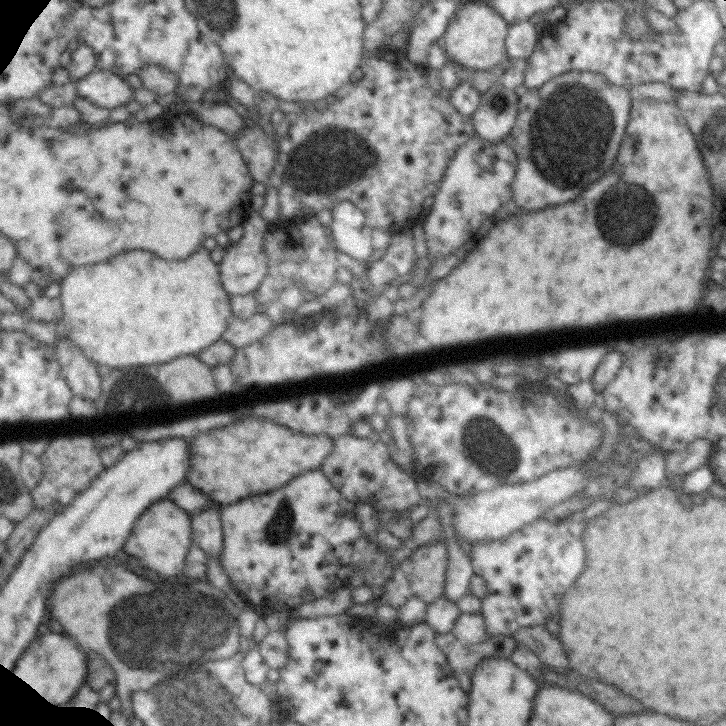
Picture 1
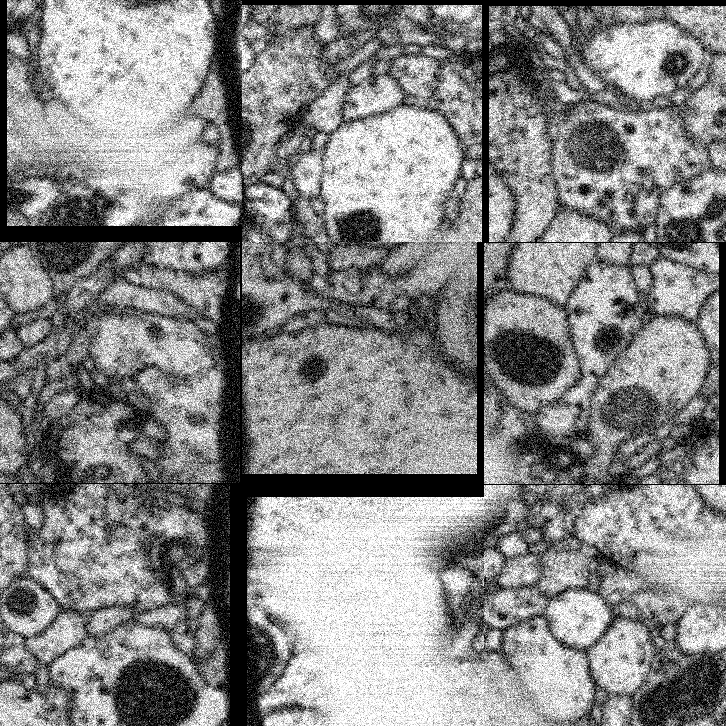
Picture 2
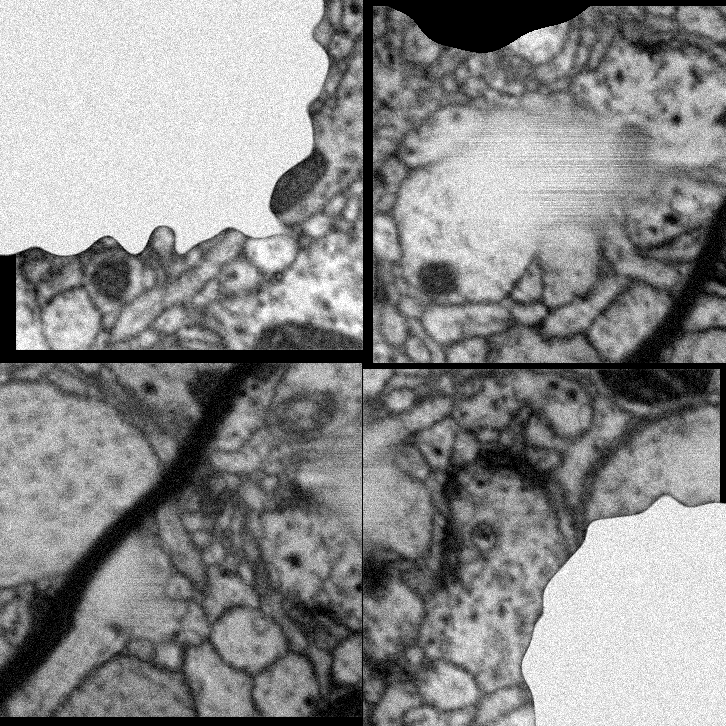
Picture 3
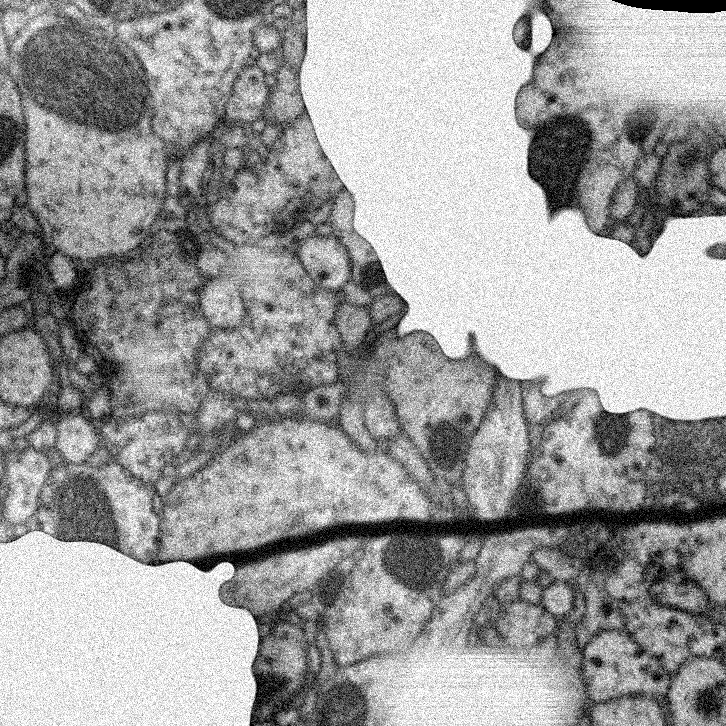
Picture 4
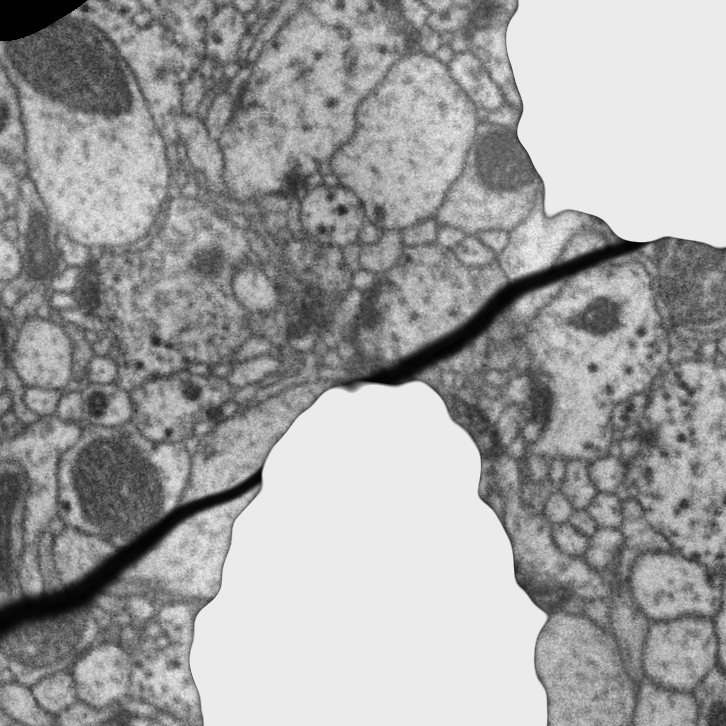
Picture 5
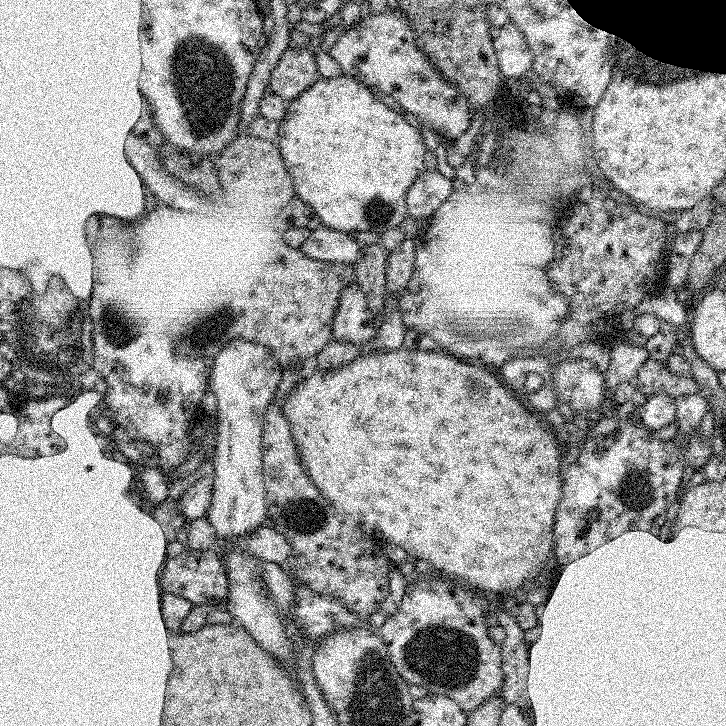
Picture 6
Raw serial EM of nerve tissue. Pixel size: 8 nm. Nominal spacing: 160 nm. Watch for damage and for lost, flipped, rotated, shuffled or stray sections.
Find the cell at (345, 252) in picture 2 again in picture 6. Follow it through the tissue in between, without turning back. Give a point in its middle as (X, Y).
(322, 244)

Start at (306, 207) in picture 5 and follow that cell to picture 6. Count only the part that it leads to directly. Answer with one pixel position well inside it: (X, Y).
(428, 191)

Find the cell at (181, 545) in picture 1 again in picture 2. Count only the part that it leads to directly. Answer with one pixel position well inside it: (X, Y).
(678, 289)

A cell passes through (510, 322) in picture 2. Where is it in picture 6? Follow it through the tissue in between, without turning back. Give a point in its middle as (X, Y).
(269, 293)

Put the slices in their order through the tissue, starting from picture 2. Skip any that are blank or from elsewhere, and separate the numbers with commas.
2, 3, 6, 4, 5, 1

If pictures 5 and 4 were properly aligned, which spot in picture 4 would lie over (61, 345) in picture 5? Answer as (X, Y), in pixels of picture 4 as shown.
(38, 359)

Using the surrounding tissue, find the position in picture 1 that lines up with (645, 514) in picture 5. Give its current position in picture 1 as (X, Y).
(436, 648)

